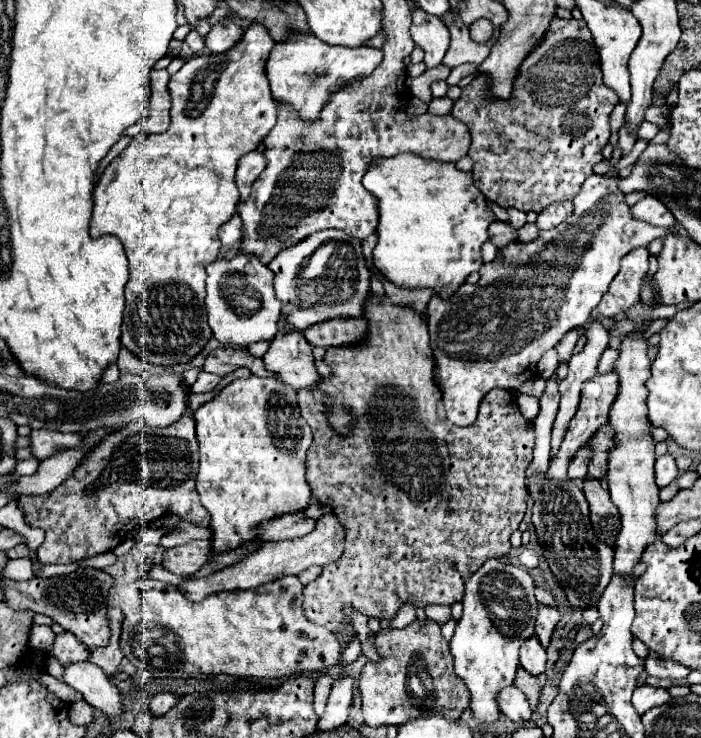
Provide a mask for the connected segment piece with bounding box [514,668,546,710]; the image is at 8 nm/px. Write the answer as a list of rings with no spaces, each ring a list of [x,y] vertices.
[[[518,668],[514,686],[520,688],[526,694],[526,698],[528,698],[528,702],[530,702],[530,706],[534,710],[538,708],[538,698],[540,698],[540,692],[542,692],[544,684],[546,684],[546,676],[544,674],[542,676],[532,676],[524,668]]]

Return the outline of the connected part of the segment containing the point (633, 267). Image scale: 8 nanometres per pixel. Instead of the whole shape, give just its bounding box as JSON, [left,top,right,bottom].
[598,248,648,318]

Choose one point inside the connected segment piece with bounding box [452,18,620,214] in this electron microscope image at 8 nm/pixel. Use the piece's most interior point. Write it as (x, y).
(538, 148)

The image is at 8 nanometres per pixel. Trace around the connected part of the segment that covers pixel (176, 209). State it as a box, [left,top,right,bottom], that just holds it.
[90,24,277,366]

